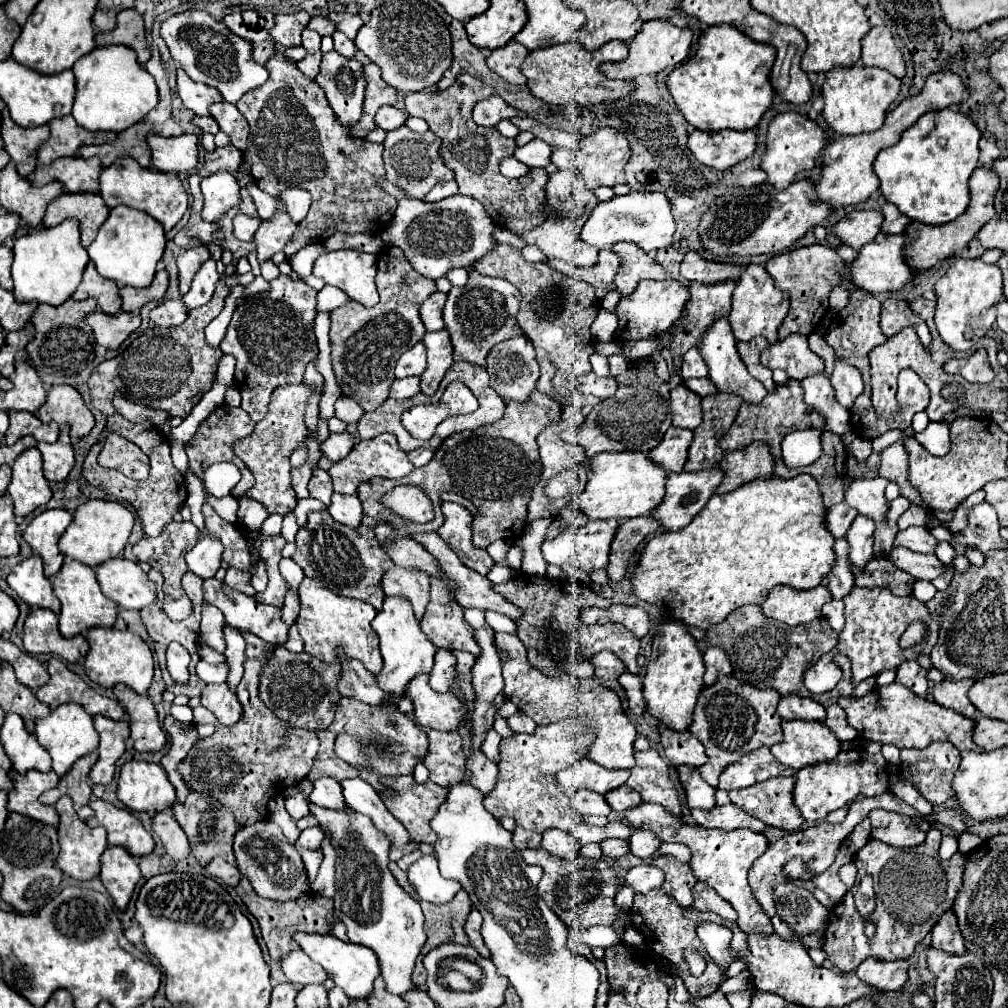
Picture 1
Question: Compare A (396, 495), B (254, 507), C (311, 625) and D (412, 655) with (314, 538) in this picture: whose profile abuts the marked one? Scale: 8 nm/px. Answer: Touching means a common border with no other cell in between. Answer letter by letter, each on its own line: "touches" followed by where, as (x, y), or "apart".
A: apart
B: apart
C: touches (341, 594)
D: touches (382, 604)

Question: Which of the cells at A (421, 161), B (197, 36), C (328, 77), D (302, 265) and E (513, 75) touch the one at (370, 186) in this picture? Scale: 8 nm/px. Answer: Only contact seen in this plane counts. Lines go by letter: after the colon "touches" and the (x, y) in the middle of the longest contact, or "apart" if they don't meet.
A: touches (382, 160)
B: touches (268, 76)
C: touches (329, 103)
D: touches (304, 247)
E: apart

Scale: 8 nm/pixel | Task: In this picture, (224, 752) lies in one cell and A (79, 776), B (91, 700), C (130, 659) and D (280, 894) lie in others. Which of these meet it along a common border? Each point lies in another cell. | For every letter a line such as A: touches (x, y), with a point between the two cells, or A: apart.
A: apart
B: apart
C: apart
D: touches (254, 823)

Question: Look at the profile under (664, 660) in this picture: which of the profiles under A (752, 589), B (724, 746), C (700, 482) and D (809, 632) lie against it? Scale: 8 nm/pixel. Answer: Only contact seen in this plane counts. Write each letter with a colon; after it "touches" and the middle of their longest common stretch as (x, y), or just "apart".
A: touches (677, 620)
B: touches (694, 708)
C: apart
D: touches (698, 647)

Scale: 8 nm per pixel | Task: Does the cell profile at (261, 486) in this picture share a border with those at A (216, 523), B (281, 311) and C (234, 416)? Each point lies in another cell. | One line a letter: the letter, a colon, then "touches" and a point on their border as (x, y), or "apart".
A: apart
B: touches (270, 396)
C: touches (242, 460)

